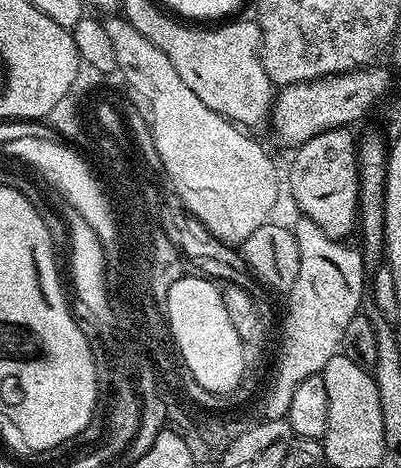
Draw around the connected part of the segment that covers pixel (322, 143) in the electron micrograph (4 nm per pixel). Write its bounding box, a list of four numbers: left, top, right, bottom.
[285,128,359,241]

